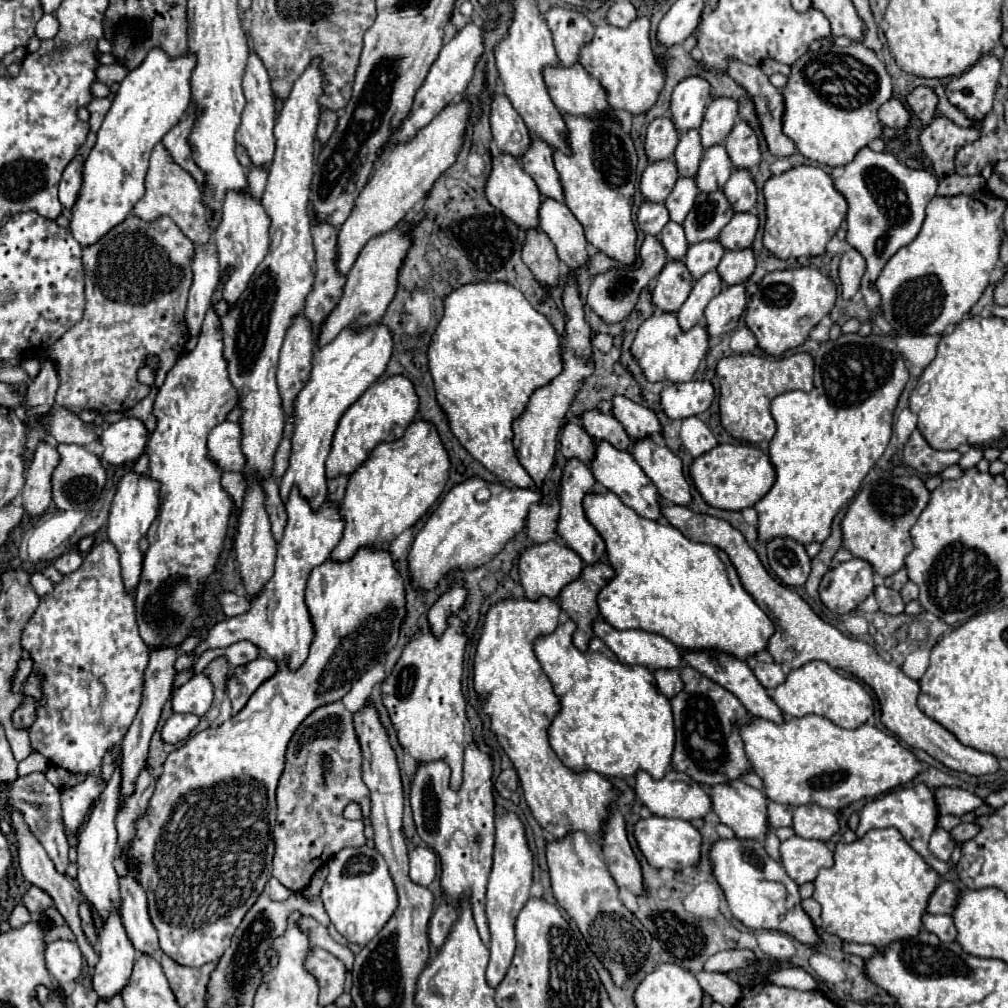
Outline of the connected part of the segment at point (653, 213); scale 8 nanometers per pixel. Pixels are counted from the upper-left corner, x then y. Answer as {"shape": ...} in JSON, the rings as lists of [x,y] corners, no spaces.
{"shape":[[[644,201],[642,207],[638,209],[636,221],[638,221],[640,229],[642,229],[646,235],[658,237],[660,231],[662,231],[662,227],[670,221],[670,217],[668,217],[668,211],[666,211],[664,203],[650,203],[650,201]]]}

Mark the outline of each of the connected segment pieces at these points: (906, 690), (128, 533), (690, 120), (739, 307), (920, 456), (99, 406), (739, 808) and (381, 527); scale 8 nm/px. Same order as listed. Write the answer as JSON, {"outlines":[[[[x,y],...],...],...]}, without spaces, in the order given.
{"outlines":[[[[662,505],[660,513],[670,525],[678,527],[682,531],[682,535],[686,535],[690,541],[716,545],[730,557],[732,565],[738,571],[742,587],[750,593],[750,597],[760,605],[760,609],[774,623],[774,635],[768,639],[766,651],[772,655],[772,659],[776,663],[780,663],[786,669],[798,669],[804,663],[818,659],[818,661],[826,661],[834,669],[842,669],[846,673],[852,673],[854,677],[862,679],[868,687],[872,687],[872,691],[876,693],[876,699],[880,703],[882,725],[888,731],[892,731],[896,737],[900,737],[906,745],[926,751],[930,757],[934,757],[936,761],[940,761],[948,769],[962,771],[962,773],[968,773],[974,777],[992,775],[1000,769],[998,757],[988,755],[988,753],[980,753],[972,747],[962,745],[950,731],[946,731],[940,723],[926,717],[918,709],[918,705],[916,705],[916,697],[920,691],[918,681],[910,679],[898,665],[886,663],[882,657],[878,657],[874,647],[870,647],[868,643],[846,637],[836,627],[824,623],[796,591],[792,591],[790,587],[776,581],[764,569],[758,555],[748,547],[742,533],[738,529],[734,529],[728,521],[706,515],[706,513],[694,513],[682,505]]],[[[128,471],[118,481],[118,489],[116,489],[116,495],[112,499],[110,517],[108,517],[108,539],[116,545],[116,549],[120,553],[122,577],[124,577],[124,585],[128,591],[134,591],[138,581],[140,581],[142,553],[138,549],[138,543],[146,535],[150,523],[154,521],[154,517],[158,513],[158,507],[160,507],[158,491],[160,491],[160,483],[156,479],[152,479],[148,473],[140,475],[136,471]]],[[[688,77],[680,81],[672,93],[670,119],[678,133],[698,129],[704,107],[710,103],[710,85],[702,77]]],[[[744,285],[738,287],[724,287],[718,297],[714,297],[706,311],[704,311],[704,327],[710,339],[722,337],[736,329],[740,315],[746,307],[746,293]]],[[[918,429],[910,435],[910,439],[906,441],[906,445],[902,449],[902,463],[916,469],[924,477],[938,475],[946,467],[956,465],[958,459],[960,459],[958,451],[932,449]]],[[[128,215],[118,227],[108,231],[94,247],[86,247],[82,251],[84,271],[86,271],[86,309],[80,323],[76,323],[62,339],[58,339],[52,347],[40,353],[38,359],[50,359],[56,367],[60,387],[56,393],[56,403],[80,413],[84,409],[96,413],[124,413],[142,401],[150,387],[136,381],[138,369],[144,365],[146,355],[160,357],[160,369],[156,371],[154,385],[160,387],[164,383],[166,373],[176,363],[176,359],[184,353],[186,341],[190,337],[184,309],[188,299],[188,289],[192,283],[190,271],[190,247],[194,243],[182,235],[176,223],[170,217],[158,217],[150,223],[144,223],[136,215]]],[[[740,779],[710,787],[712,811],[720,823],[730,827],[740,839],[766,837],[766,795],[760,789],[746,785]]],[[[412,423],[400,439],[380,443],[370,453],[368,461],[350,475],[340,509],[344,533],[330,559],[338,563],[350,561],[360,547],[380,549],[392,543],[402,531],[410,529],[438,501],[448,479],[448,467],[446,449],[432,423]]]]}

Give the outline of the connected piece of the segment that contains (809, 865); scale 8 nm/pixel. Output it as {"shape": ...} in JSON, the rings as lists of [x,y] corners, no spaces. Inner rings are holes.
{"shape":[[[798,835],[782,841],[780,845],[780,863],[788,877],[798,885],[814,881],[822,867],[830,867],[830,847],[824,841],[802,839]]]}

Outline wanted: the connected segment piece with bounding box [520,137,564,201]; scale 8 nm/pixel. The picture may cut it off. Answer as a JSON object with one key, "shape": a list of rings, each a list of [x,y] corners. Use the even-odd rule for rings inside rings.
{"shape":[[[536,137],[530,139],[530,147],[522,153],[520,163],[524,171],[536,181],[542,195],[550,195],[558,201],[564,199],[564,189],[560,185],[560,177],[552,161],[552,147],[546,141]]]}

